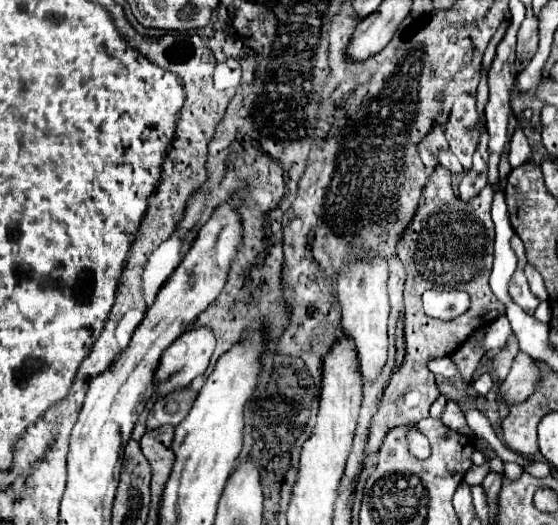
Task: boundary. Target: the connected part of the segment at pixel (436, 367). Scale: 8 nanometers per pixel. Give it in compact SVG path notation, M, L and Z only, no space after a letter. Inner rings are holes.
M444 356L439 358L431 358L428 367L434 375L442 375L442 377L454 377L458 373L458 365L452 361L450 356Z

